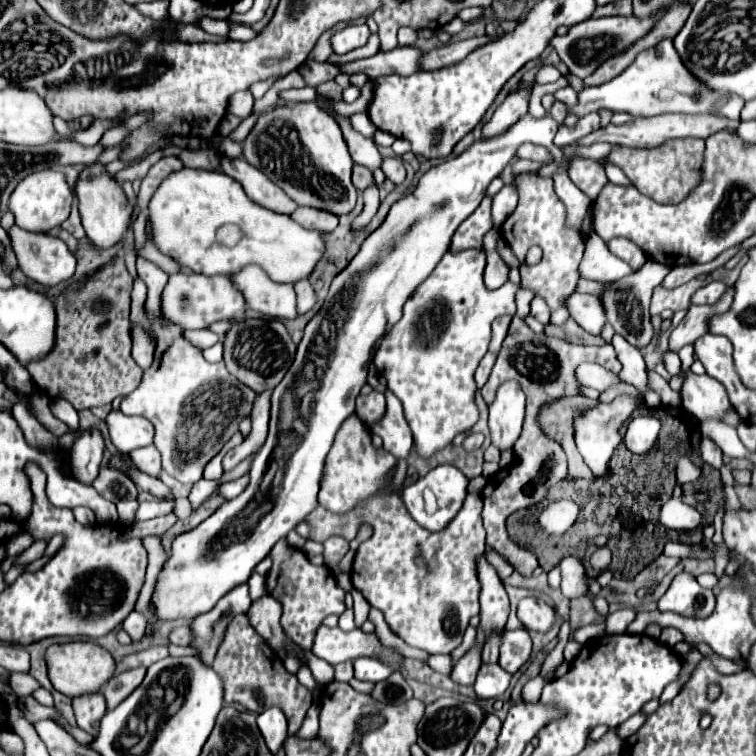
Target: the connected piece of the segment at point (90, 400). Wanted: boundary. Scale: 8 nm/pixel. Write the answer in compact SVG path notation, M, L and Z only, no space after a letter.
M118 255L118 257L114 257L112 261L108 261L106 265L102 265L100 269L96 269L94 273L90 273L90 275L86 277L84 285L82 285L78 291L64 291L64 293L60 293L60 295L56 297L56 315L58 315L58 321L56 321L56 325L58 325L58 327L56 327L56 347L54 347L54 351L52 351L46 359L40 359L40 361L28 365L28 371L30 371L32 379L34 379L34 383L36 383L40 389L44 389L50 397L62 397L62 399L66 399L68 403L72 403L74 409L90 409L90 407L108 405L108 403L112 403L118 395L128 395L128 393L132 393L132 391L140 385L140 381L142 381L142 369L134 363L134 359L132 359L132 355L130 355L130 351L132 351L132 337L130 337L130 319L128 319L128 315L130 315L130 291L132 291L132 283L134 283L134 279L132 279L132 275L126 271L124 259Z

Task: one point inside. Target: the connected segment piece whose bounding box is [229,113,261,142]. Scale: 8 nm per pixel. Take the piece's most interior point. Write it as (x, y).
(245, 127)

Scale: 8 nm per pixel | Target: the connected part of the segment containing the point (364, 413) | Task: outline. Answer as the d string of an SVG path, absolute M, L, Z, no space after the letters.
M372 391L372 393L366 395L366 397L360 395L360 397L356 399L356 415L358 415L368 427L384 415L384 409L386 409L386 399L384 399L384 395L378 393L378 391Z

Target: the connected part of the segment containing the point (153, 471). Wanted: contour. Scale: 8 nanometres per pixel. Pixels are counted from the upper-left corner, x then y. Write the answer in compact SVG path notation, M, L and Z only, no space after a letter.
M140 447L140 449L130 453L130 459L140 471L144 471L152 477L160 477L160 473L162 473L160 453L154 447Z

